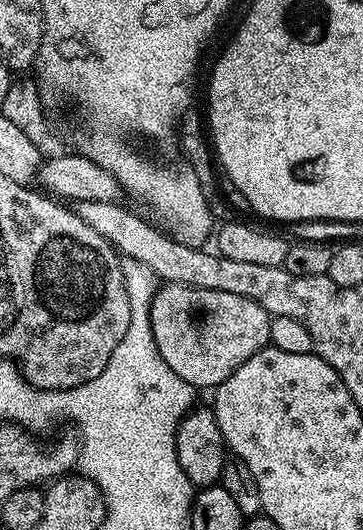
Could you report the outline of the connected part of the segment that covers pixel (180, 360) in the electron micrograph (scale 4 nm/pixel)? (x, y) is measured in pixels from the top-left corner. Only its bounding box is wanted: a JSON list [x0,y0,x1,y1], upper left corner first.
[151,282,271,388]

